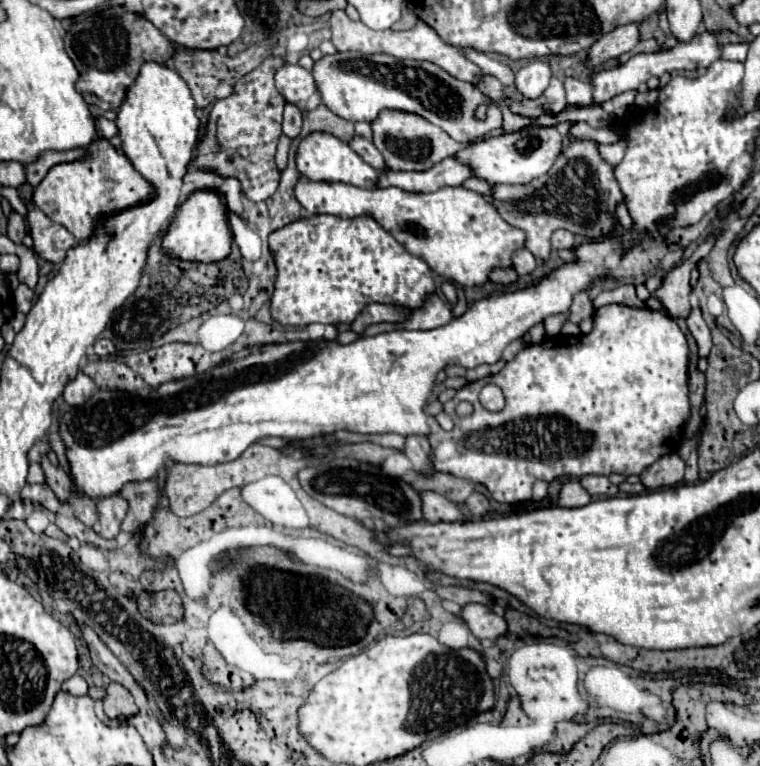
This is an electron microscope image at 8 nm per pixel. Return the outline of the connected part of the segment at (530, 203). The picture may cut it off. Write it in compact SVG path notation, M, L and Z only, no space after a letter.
M572 141L552 169L530 181L530 185L496 185L492 187L494 205L502 217L526 231L526 249L534 253L542 263L550 259L550 237L556 229L566 229L574 235L582 235L588 241L598 241L612 235L618 217L616 205L624 203L624 193L614 177L614 165L606 163L598 153L596 141Z

